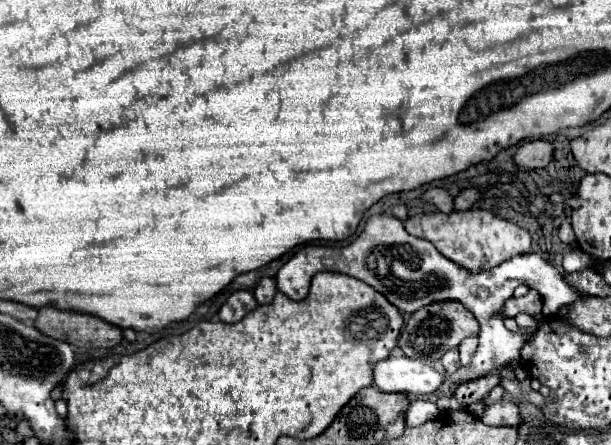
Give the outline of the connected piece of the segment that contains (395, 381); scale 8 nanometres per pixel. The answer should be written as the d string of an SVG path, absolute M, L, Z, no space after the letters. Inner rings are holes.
M388 356L374 366L374 382L382 392L406 392L406 394L430 394L438 390L442 376L420 360L406 356Z

